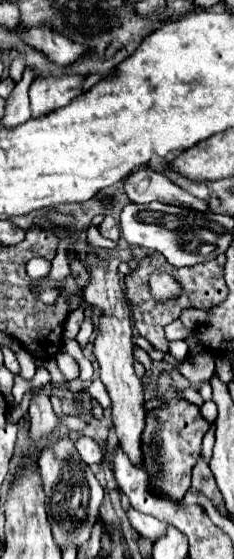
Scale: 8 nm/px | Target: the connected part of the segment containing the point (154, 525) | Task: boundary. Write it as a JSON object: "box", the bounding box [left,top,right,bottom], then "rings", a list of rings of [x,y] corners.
{"box":[127,510,167,542],"rings":[[[129,510],[127,518],[131,526],[145,538],[151,538],[151,542],[157,542],[167,532],[167,522],[159,522],[159,518],[151,518],[149,514],[139,514],[137,510]]]}

